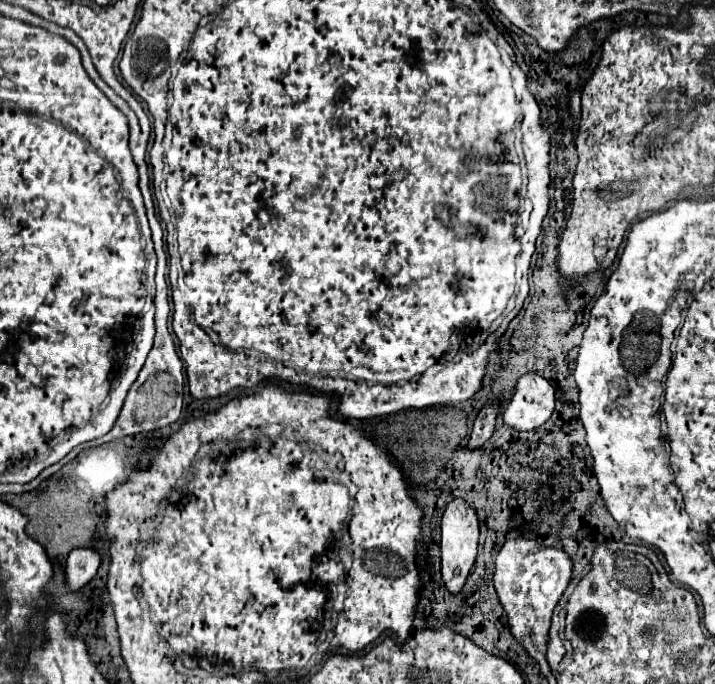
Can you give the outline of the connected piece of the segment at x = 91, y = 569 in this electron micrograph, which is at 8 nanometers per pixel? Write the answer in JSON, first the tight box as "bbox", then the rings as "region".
{"bbox":[66,548,100,590],"region":[[[74,548],[66,564],[66,582],[70,590],[80,590],[88,584],[100,568],[100,554],[96,548]]]}

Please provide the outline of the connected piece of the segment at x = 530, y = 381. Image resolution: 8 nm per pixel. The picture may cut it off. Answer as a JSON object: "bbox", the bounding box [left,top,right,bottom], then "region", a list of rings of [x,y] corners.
{"bbox":[502,372,554,430],"region":[[[536,372],[520,376],[516,390],[502,414],[504,426],[512,430],[534,430],[554,412],[554,386]]]}

